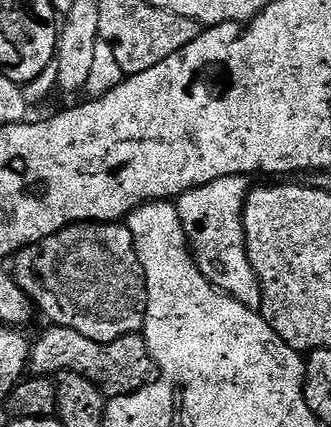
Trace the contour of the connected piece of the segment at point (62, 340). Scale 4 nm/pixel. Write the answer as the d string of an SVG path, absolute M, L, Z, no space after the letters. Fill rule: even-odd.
M50 326L47 329L38 341L33 341L30 349L28 368L35 376L53 377L60 372L80 374L80 378L92 382L107 398L138 392L151 379L152 361L145 335L135 334L121 336L112 342L96 342L71 328Z

